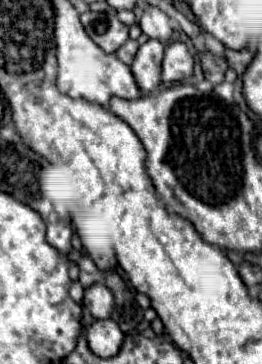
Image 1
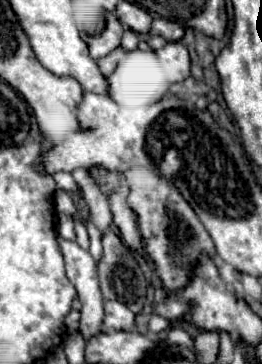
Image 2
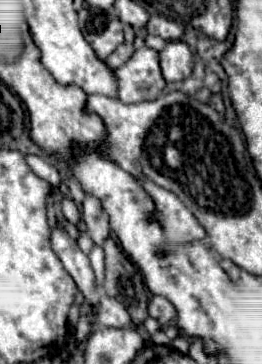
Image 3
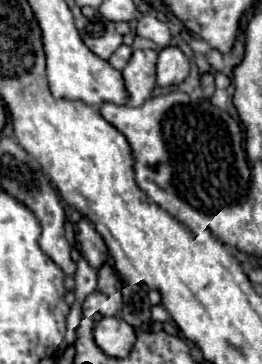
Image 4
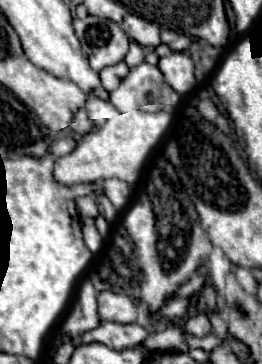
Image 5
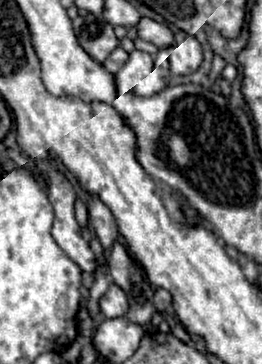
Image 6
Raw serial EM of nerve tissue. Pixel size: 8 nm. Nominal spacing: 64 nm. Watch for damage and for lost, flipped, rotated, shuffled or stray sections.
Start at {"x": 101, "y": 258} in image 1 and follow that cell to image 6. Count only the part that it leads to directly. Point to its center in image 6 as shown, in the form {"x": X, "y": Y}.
{"x": 102, "y": 221}

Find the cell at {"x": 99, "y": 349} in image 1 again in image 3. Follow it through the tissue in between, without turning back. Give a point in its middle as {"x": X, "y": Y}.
{"x": 111, "y": 350}

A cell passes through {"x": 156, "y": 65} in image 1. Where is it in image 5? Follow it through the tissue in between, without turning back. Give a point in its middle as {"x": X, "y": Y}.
{"x": 146, "y": 93}

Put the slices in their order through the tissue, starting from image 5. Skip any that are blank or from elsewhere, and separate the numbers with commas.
5, 2, 3, 6, 4, 1

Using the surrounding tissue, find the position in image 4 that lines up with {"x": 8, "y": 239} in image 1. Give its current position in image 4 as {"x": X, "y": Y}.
{"x": 3, "y": 244}

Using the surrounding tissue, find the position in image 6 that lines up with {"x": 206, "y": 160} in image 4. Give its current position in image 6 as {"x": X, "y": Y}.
{"x": 218, "y": 149}

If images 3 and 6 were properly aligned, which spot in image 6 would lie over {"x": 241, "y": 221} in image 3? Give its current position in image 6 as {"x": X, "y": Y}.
{"x": 248, "y": 215}

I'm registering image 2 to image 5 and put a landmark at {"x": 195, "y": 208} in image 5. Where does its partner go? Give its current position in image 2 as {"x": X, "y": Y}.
{"x": 202, "y": 219}

